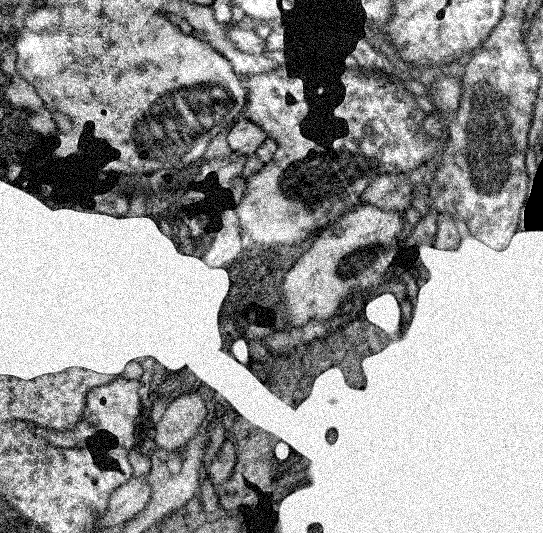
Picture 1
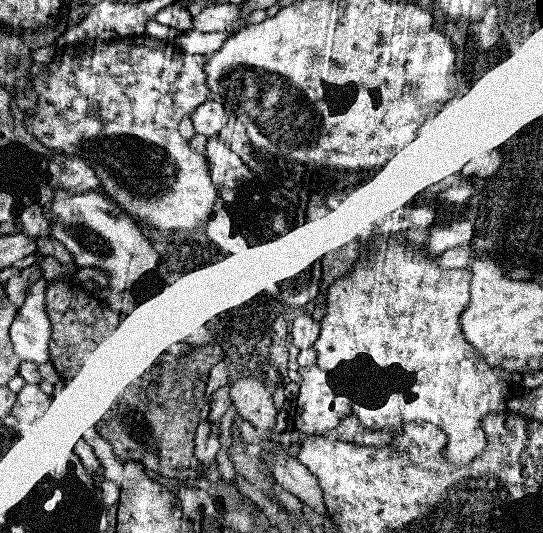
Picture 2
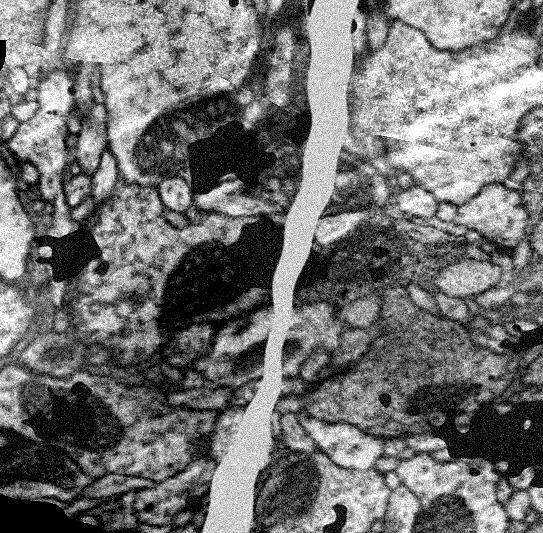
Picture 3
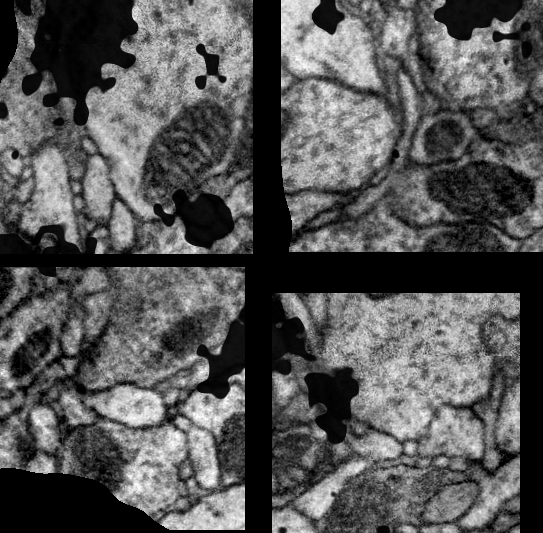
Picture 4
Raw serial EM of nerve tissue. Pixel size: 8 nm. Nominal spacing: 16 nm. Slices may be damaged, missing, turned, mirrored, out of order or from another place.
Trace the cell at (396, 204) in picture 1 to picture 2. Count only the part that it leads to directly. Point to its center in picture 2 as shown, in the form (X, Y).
(64, 172)

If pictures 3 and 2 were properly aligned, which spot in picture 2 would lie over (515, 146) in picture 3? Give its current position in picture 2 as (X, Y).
(397, 426)

